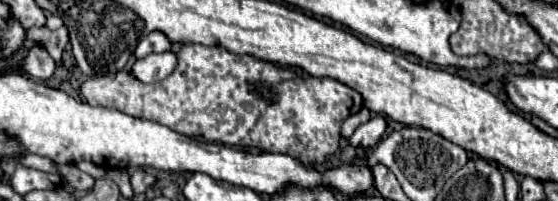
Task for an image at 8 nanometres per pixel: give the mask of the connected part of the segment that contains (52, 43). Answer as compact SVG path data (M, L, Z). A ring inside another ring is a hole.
M43 27L37 31L35 41L39 41L49 51L49 55L55 59L55 63L61 63L61 55L63 55L63 49L69 41L69 35L67 35L65 27L61 27L57 31L49 31Z

